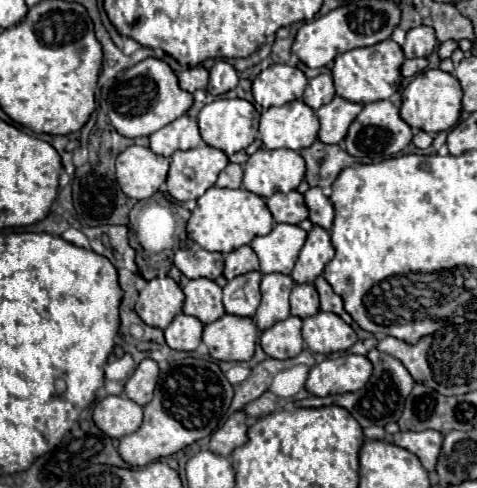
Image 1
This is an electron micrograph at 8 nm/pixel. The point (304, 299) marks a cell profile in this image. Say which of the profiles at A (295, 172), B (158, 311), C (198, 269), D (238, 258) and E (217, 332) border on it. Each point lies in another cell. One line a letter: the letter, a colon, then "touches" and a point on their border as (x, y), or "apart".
A: apart
B: apart
C: apart
D: apart
E: apart

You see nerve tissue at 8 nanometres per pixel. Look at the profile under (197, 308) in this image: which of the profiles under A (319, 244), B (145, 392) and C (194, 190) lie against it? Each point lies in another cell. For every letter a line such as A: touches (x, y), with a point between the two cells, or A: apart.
A: apart
B: apart
C: apart

